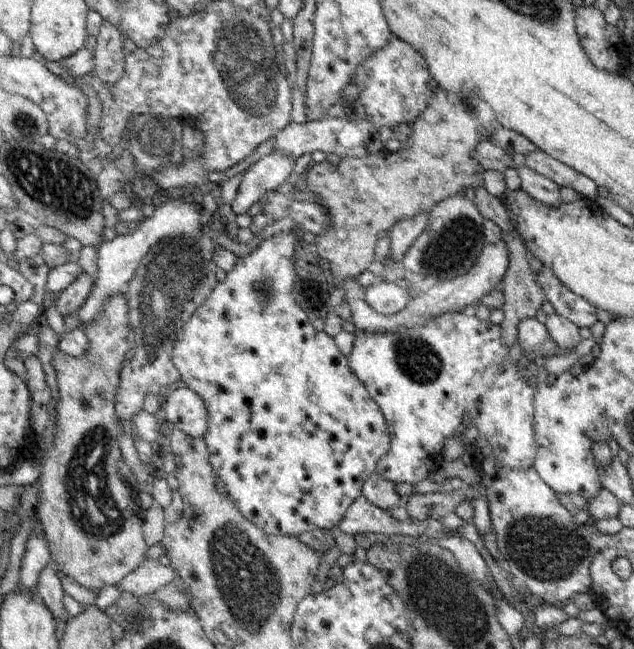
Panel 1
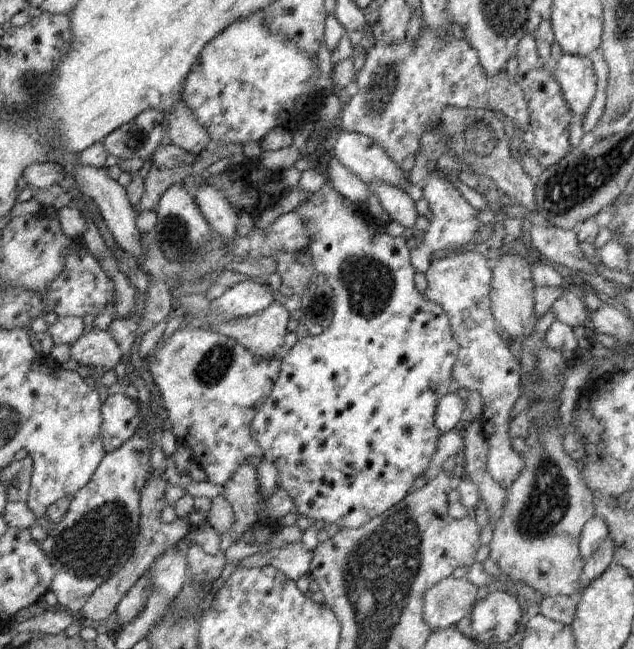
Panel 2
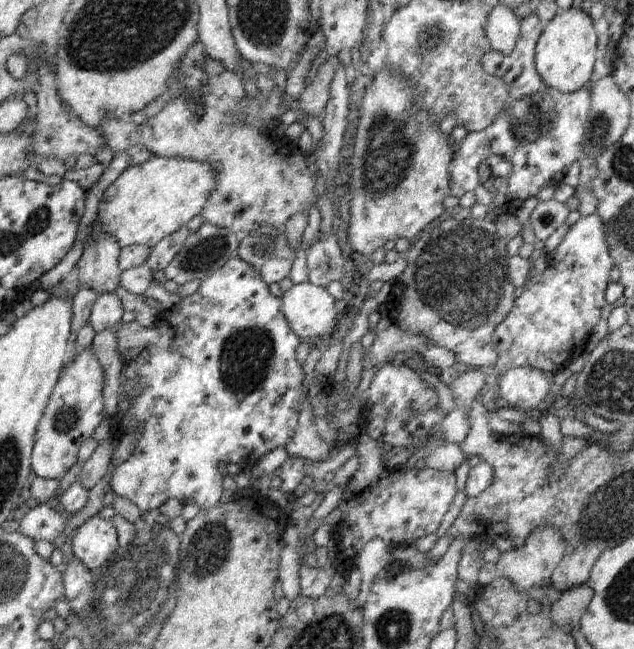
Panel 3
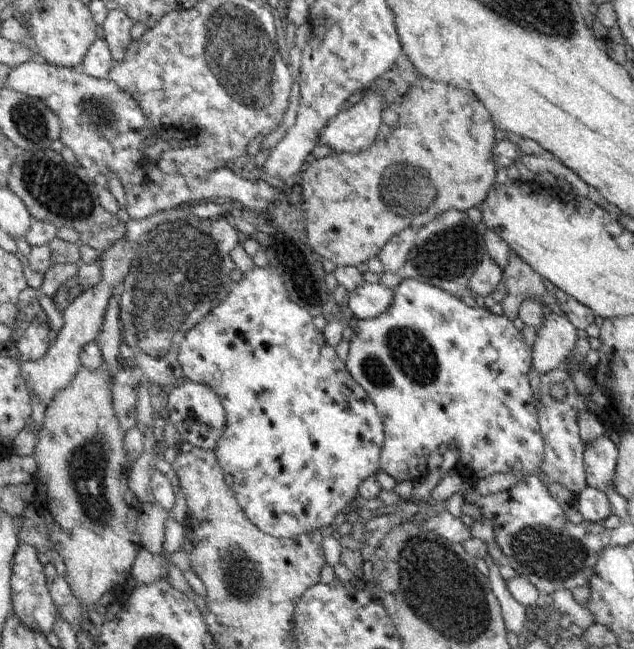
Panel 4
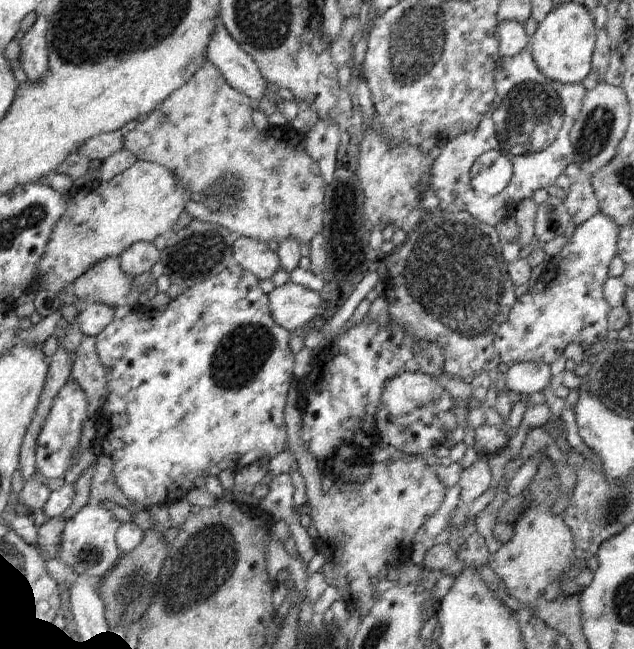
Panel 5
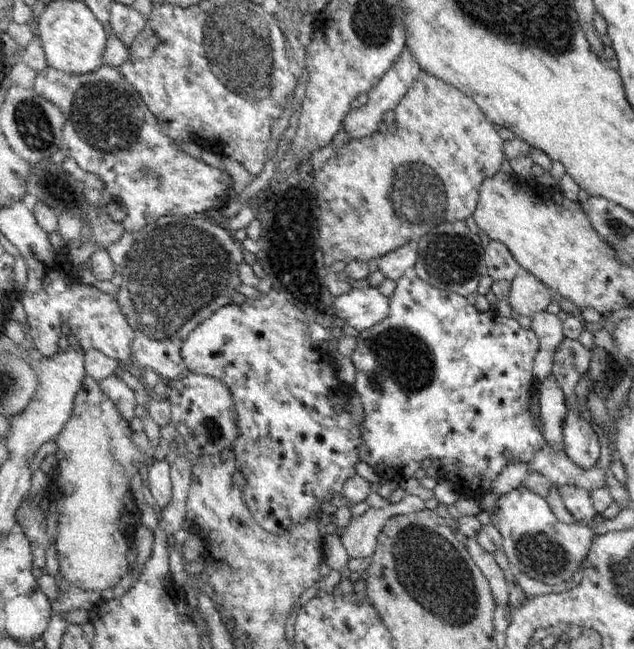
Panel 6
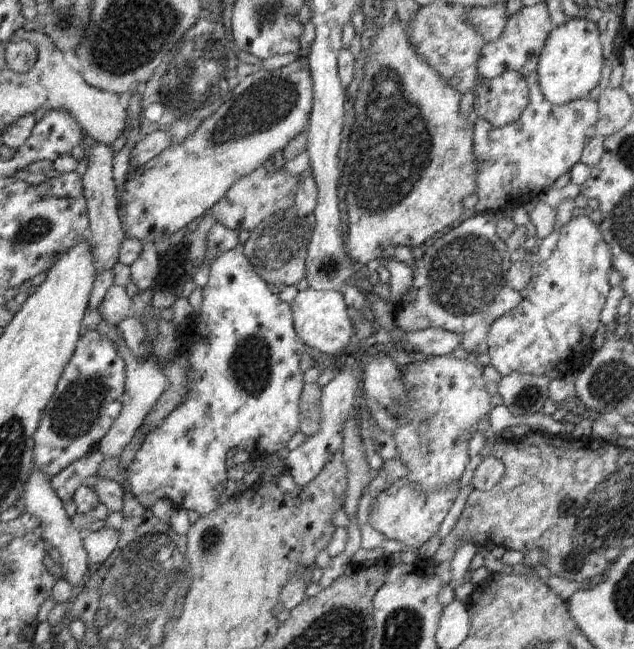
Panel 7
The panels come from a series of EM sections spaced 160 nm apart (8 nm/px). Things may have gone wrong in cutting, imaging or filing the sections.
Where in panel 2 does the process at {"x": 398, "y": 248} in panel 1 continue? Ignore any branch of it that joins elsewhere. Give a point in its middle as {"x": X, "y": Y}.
{"x": 221, "y": 214}

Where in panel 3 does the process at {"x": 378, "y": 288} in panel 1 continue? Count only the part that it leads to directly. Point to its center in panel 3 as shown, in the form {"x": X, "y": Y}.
{"x": 311, "y": 311}

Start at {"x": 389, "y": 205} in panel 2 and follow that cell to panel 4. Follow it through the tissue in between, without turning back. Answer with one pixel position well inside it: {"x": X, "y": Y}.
{"x": 352, "y": 41}

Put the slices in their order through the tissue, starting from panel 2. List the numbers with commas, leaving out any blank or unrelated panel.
2, 1, 4, 6, 5, 3, 7

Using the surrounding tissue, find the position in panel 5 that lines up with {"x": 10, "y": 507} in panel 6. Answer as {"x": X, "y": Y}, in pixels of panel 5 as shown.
{"x": 623, "y": 509}

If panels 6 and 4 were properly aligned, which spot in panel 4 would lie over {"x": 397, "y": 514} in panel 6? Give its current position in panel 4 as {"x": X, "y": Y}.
{"x": 399, "y": 517}

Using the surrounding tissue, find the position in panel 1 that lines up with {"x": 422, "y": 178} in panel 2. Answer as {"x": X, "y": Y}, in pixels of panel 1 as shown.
{"x": 211, "y": 178}

